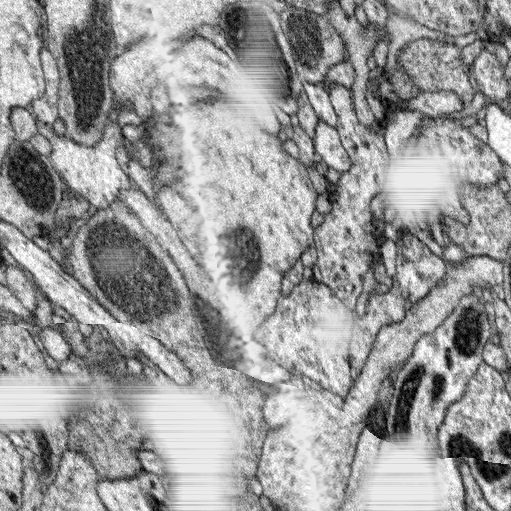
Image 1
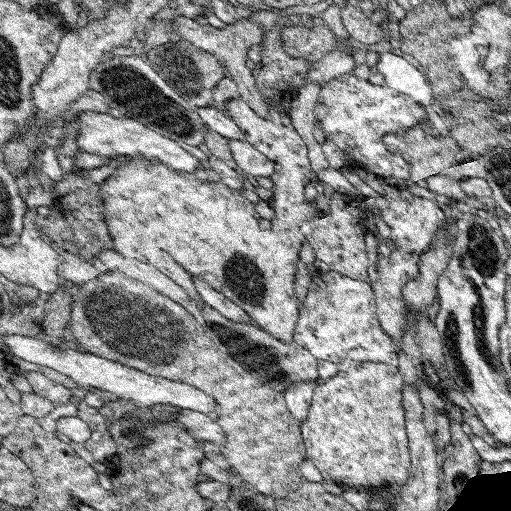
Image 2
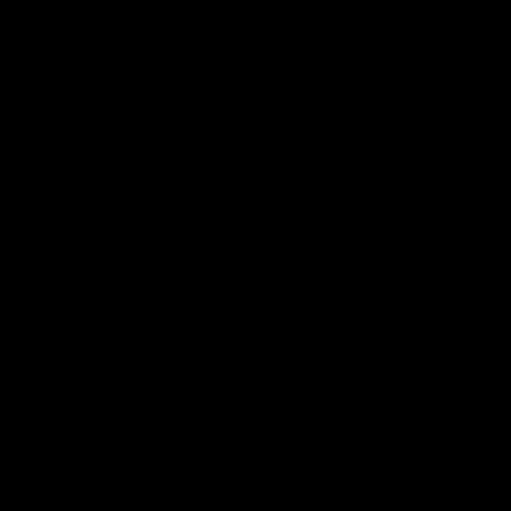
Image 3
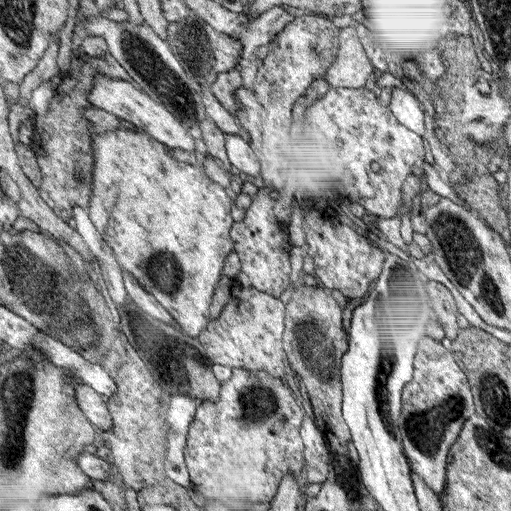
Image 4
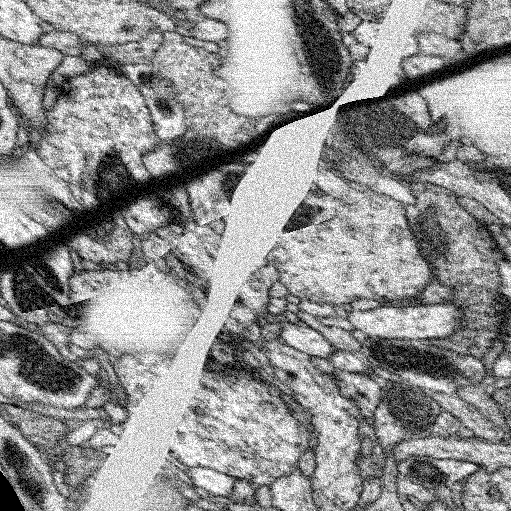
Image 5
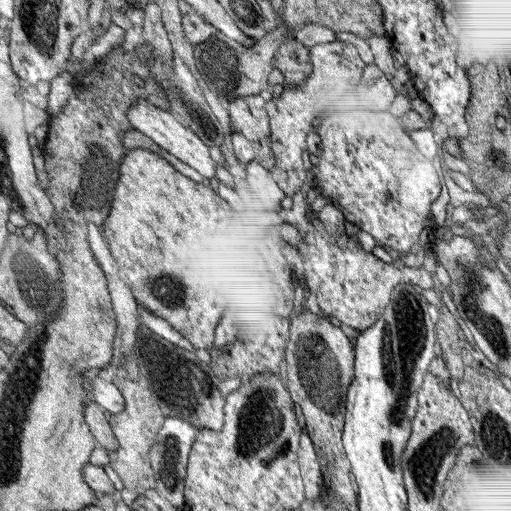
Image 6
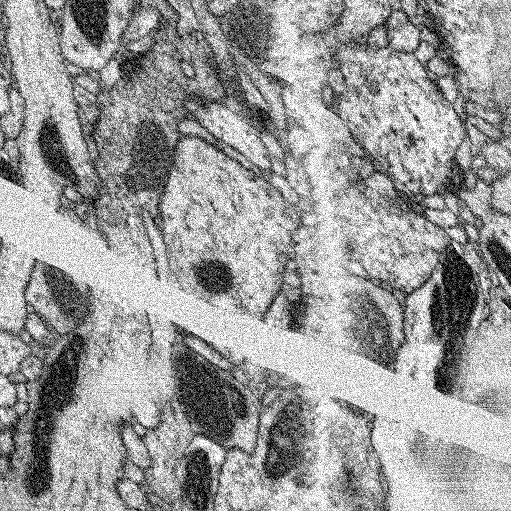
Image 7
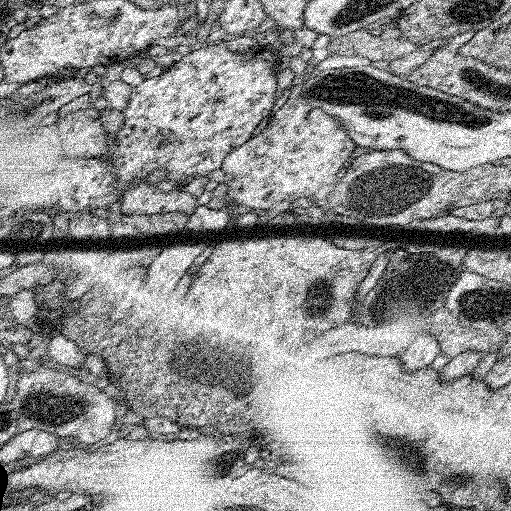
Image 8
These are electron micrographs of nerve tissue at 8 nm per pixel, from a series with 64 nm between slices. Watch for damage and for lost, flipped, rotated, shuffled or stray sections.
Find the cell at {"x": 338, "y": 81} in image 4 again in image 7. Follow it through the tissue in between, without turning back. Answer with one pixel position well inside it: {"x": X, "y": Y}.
{"x": 402, "y": 36}

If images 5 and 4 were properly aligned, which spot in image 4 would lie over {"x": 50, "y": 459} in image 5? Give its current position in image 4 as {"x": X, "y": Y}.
{"x": 496, "y": 174}

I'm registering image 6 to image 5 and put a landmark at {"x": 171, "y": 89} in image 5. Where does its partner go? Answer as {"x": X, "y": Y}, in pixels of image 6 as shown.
{"x": 162, "y": 460}

